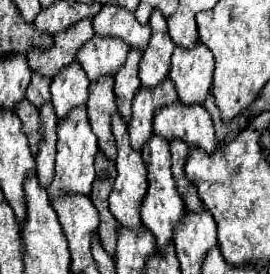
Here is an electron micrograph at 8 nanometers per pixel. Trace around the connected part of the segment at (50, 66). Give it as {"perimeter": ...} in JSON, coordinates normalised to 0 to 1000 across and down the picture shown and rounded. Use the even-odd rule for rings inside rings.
{"perimeter":[[[300,69],[300,84],[278,84],[241,113],[219,113],[211,128],[196,128],[189,179],[122,172],[100,186],[115,259],[144,259],[152,274],[189,288],[196,274],[219,266],[219,252],[278,223],[285,179],[300,179],[300,164],[315,164],[337,135],[344,135],[344,69]]]}

